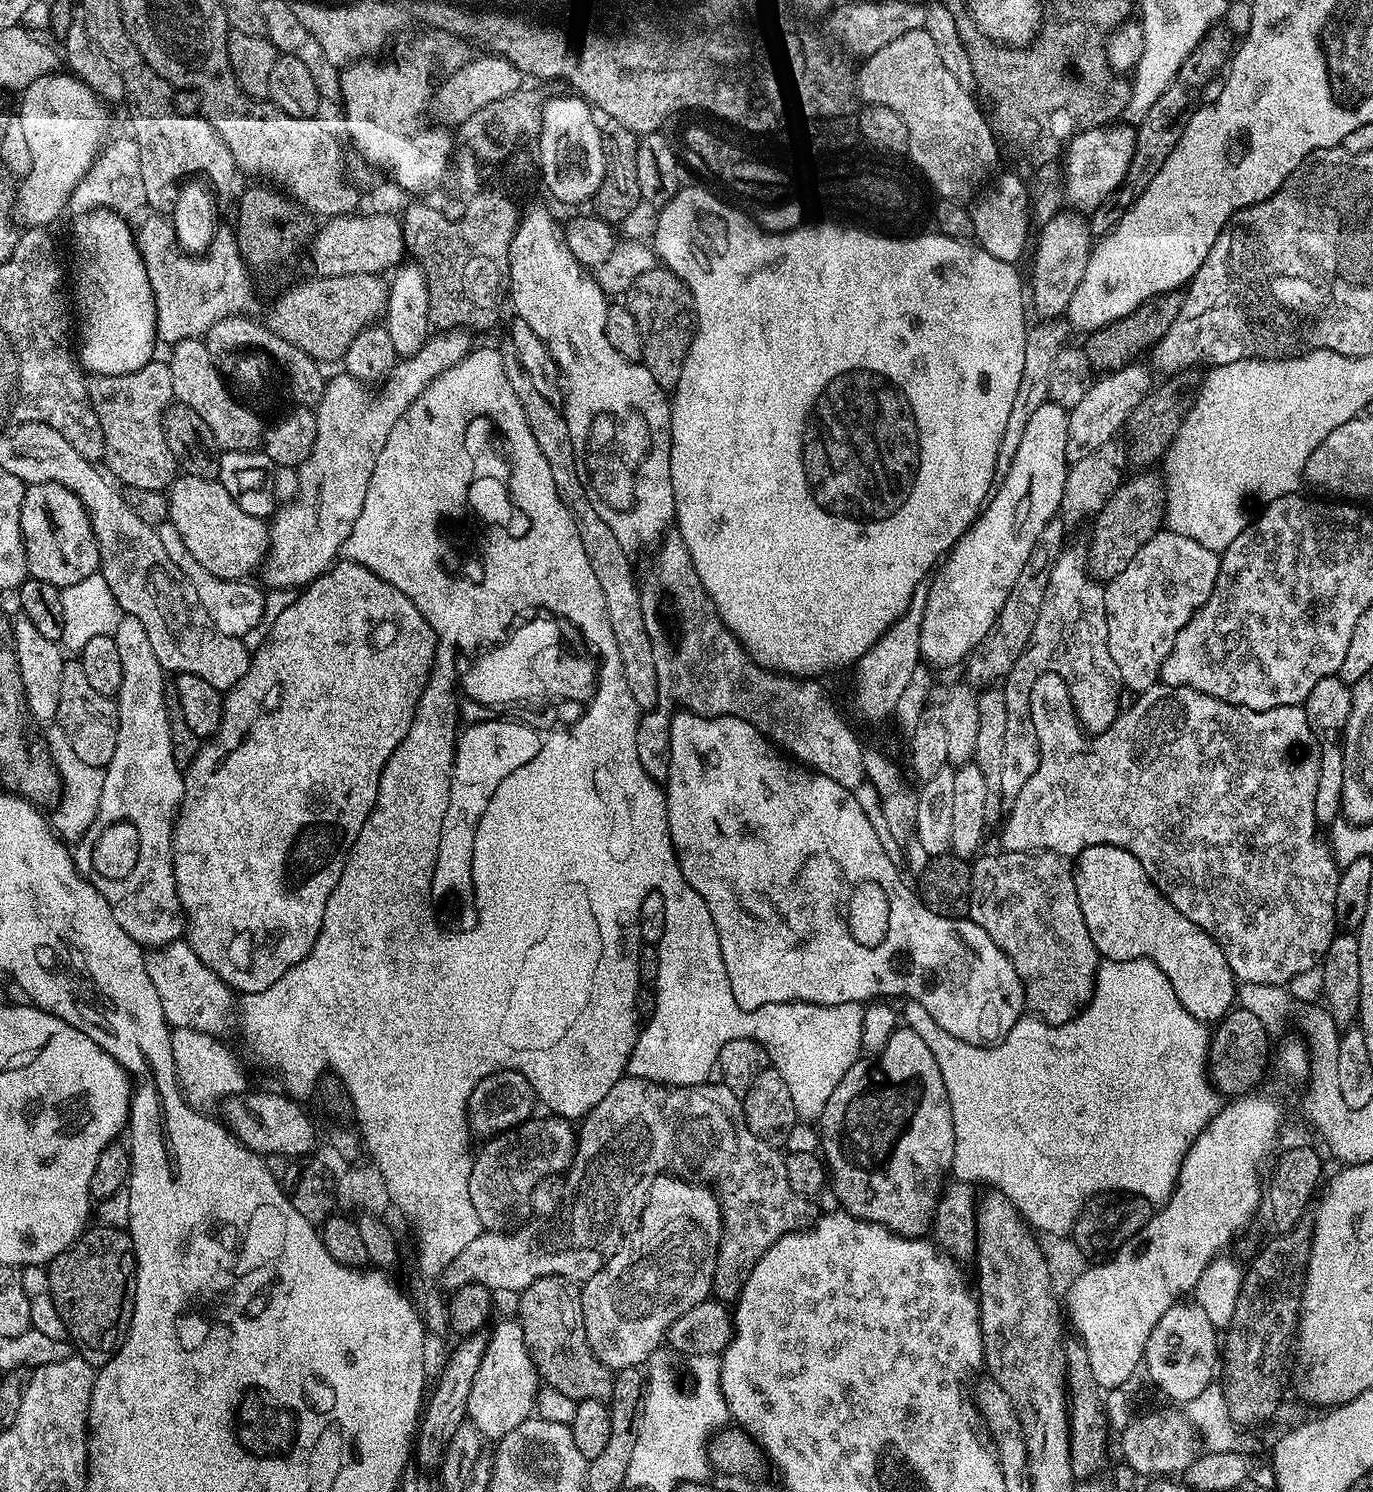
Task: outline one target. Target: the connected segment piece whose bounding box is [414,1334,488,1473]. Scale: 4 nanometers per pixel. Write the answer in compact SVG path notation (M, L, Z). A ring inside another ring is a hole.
M473 1334L459 1341L460 1345L448 1358L448 1365L440 1372L440 1381L436 1389L431 1389L422 1409L420 1423L416 1429L414 1441L414 1464L424 1472L435 1473L439 1469L442 1458L446 1454L446 1446L450 1446L450 1437L458 1431L458 1426L466 1422L468 1415L468 1399L470 1386L474 1386L474 1376L478 1374L478 1366L482 1366L482 1358L486 1354L488 1336Z

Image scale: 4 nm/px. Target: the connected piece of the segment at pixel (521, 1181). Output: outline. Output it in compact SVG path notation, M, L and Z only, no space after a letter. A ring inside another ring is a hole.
M544 1114L541 1120L529 1118L519 1128L501 1132L483 1141L484 1144L473 1155L470 1170L470 1202L474 1202L474 1210L480 1219L481 1229L489 1232L510 1232L520 1227L533 1215L532 1191L544 1176L558 1176L567 1173L576 1157L577 1129L573 1121L565 1120L560 1114Z

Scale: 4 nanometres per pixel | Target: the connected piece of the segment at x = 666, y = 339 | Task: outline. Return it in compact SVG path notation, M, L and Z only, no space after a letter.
M657 266L636 277L626 293L626 306L642 334L642 363L665 390L675 389L694 335L694 301L690 290L671 270Z

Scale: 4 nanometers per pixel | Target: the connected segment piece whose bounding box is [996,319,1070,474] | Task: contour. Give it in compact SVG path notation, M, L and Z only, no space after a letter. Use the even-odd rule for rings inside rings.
M1063 319L1040 320L1028 329L1026 338L1026 362L1022 362L1022 382L1018 382L1018 394L1014 394L1014 406L1010 406L1010 418L1006 418L1006 430L1002 430L1002 442L998 442L997 473L1010 470L1010 462L1014 462L1014 454L1018 454L1018 445L1022 443L1022 434L1026 434L1026 425L1030 423L1030 414L1038 410L1038 406L1049 403L1050 376L1059 351L1069 343L1070 328Z

